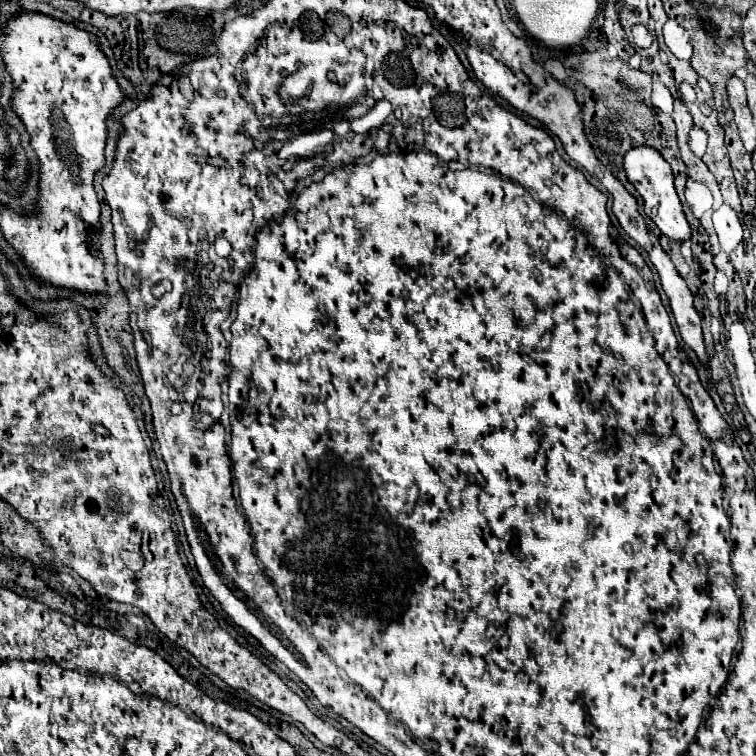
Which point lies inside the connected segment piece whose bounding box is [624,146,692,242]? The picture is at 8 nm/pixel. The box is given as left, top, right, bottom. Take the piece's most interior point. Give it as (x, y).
(646, 169)

